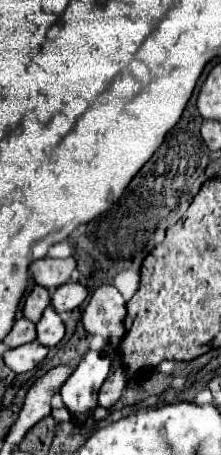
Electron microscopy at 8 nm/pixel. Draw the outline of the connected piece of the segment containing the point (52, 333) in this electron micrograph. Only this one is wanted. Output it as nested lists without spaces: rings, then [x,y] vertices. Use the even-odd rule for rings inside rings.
[[[49,306],[45,312],[43,312],[43,318],[37,322],[37,340],[47,346],[47,348],[53,348],[57,346],[65,336],[65,326],[63,326],[63,320],[59,318],[59,314]]]

